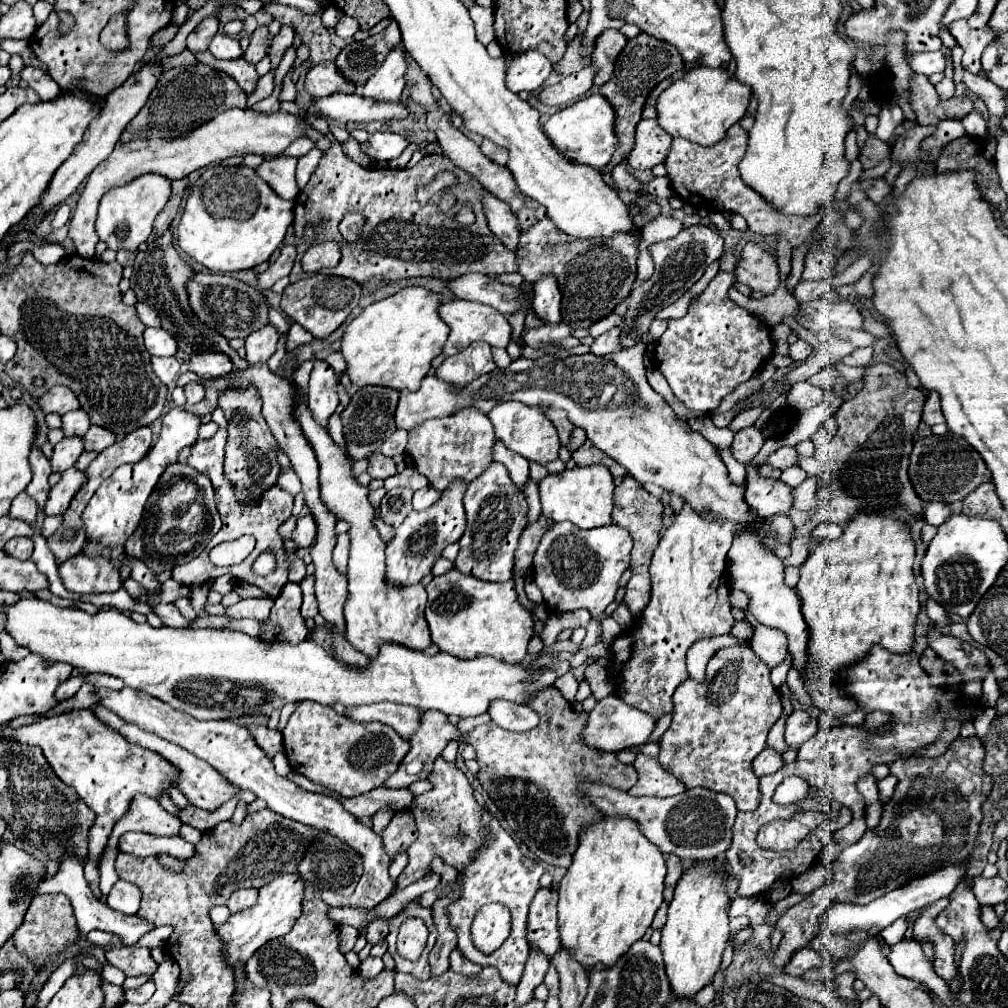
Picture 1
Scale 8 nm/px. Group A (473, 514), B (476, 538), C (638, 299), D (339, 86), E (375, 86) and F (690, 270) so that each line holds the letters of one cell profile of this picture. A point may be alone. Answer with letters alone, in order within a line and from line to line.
A B
C F
D
E

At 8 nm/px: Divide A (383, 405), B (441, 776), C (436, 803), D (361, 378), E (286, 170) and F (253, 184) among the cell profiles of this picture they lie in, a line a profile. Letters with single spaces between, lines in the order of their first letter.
A
B C
D
E
F

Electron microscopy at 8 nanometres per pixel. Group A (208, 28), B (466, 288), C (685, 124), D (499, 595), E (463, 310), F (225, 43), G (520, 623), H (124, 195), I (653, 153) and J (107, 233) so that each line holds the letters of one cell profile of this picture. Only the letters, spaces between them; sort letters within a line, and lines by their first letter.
A
B
C
D G
E
F
H J
I

